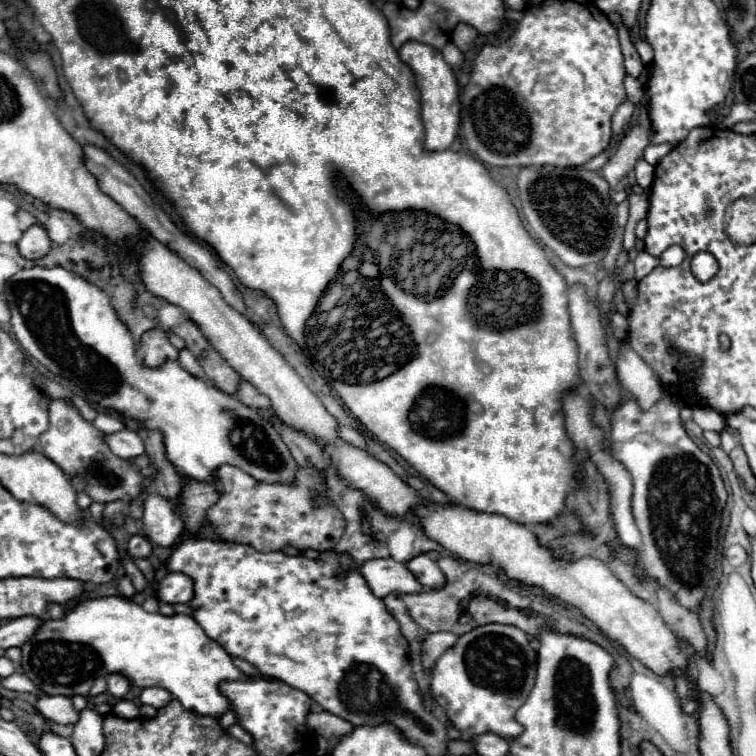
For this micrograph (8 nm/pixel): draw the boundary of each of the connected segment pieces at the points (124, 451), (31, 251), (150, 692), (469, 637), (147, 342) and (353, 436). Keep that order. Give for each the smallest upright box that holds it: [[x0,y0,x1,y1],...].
[[106,429,146,459],[18,225,52,259],[140,687,172,709],[430,623,536,739],[142,327,178,367],[340,427,366,447]]

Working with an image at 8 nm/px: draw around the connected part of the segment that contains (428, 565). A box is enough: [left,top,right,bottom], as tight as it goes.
[406,555,444,589]

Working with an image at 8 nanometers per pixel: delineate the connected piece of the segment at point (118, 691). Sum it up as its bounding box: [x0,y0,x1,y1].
[106,675,130,697]

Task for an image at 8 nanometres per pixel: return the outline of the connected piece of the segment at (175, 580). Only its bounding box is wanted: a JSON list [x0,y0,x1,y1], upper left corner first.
[158,573,194,603]

